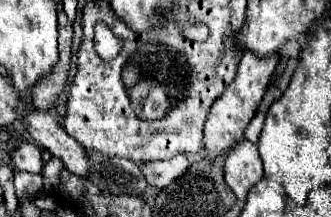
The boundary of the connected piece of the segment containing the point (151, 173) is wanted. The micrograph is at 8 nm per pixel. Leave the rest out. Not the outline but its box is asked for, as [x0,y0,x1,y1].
[140,155,190,189]

